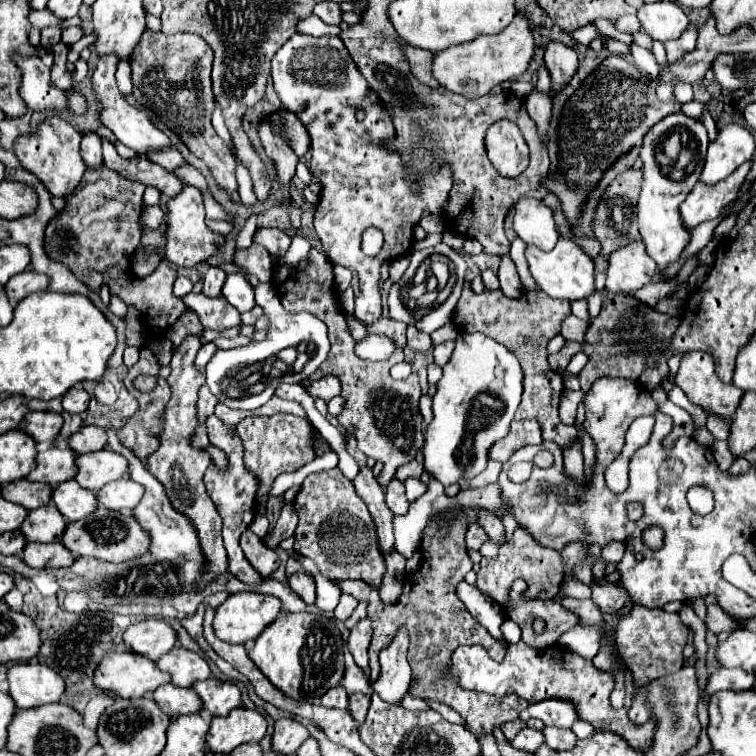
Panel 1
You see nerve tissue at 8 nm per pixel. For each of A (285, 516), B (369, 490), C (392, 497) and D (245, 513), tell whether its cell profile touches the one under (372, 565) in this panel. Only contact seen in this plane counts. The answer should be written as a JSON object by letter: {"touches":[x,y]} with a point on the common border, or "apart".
{"A":{"touches":[297,517]},"B":{"touches":[370,515]},"C":"apart","D":"apart"}

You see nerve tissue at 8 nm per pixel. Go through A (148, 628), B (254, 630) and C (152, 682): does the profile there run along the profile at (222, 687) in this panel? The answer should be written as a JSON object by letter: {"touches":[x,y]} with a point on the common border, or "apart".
{"A":"apart","B":"apart","C":"apart"}

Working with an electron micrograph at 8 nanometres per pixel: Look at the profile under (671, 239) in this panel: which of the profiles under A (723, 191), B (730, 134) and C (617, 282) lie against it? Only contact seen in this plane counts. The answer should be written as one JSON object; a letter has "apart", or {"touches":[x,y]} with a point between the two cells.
{"A":{"touches":[680,206]},"B":{"touches":[704,160]},"C":{"touches":[649,255]}}

